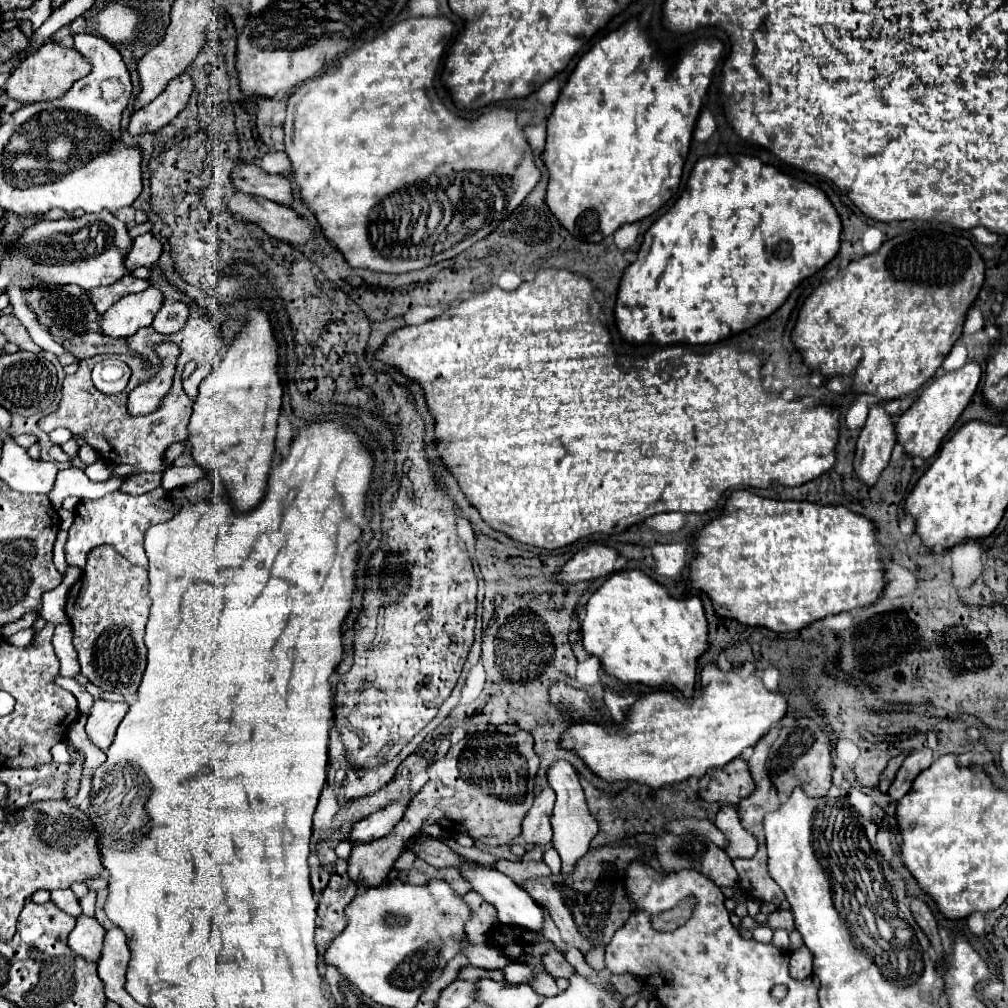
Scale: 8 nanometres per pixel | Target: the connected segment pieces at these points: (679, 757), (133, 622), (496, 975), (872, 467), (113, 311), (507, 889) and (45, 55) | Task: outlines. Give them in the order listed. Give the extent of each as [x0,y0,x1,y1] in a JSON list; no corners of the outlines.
[[559,664,787,788],[67,546,149,696],[458,964,503,982],[853,404,895,486],[99,288,163,338],[459,868,543,932],[3,42,91,104]]

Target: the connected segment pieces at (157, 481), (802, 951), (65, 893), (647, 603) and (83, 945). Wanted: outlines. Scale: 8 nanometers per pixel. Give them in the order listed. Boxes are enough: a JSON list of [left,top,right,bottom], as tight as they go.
[[119,472,161,494],[789,946,811,980],[49,890,81,918],[583,570,707,698],[67,914,103,962]]

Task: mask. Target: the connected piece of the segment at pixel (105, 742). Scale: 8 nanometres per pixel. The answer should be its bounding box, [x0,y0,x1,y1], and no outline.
[87,700,127,750]

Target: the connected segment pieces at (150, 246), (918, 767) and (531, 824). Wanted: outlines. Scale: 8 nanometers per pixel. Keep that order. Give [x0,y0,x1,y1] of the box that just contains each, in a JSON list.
[[125,232,161,272],[889,748,935,800],[521,786,555,846]]

